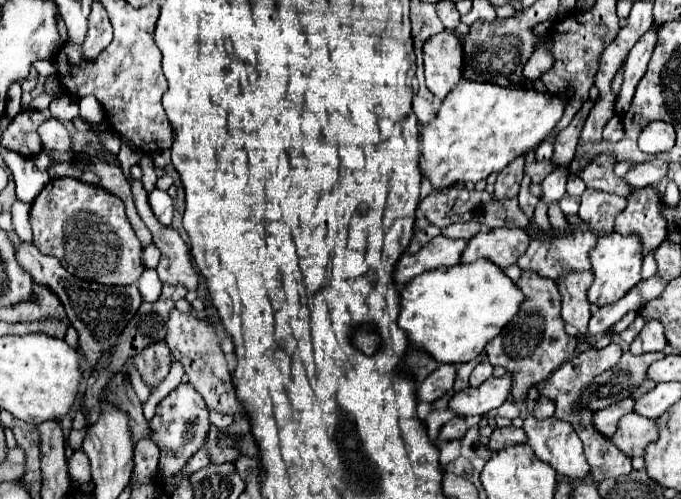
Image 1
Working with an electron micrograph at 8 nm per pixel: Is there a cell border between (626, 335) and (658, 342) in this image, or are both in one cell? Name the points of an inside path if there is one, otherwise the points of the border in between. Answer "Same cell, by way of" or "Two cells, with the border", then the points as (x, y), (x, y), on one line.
Two cells, with the border (630, 345), (632, 344), (632, 341), (634, 341), (634, 339), (638, 336), (638, 333), (644, 328), (646, 321)

